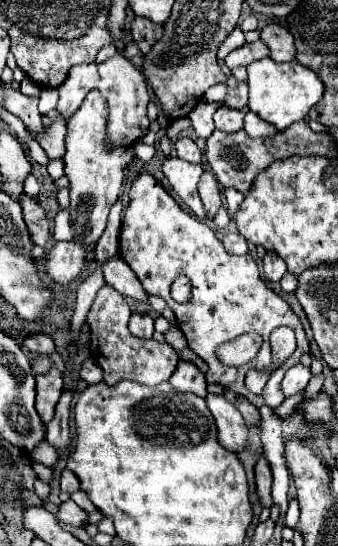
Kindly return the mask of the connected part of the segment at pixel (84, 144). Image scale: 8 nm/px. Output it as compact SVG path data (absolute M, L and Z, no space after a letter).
M93 89L87 93L79 111L67 121L67 153L63 161L65 175L71 183L71 205L55 217L55 241L77 241L81 245L95 245L103 235L109 209L117 201L123 185L123 169L135 157L133 147L119 147L117 151L105 149L105 125L107 101L97 89Z

